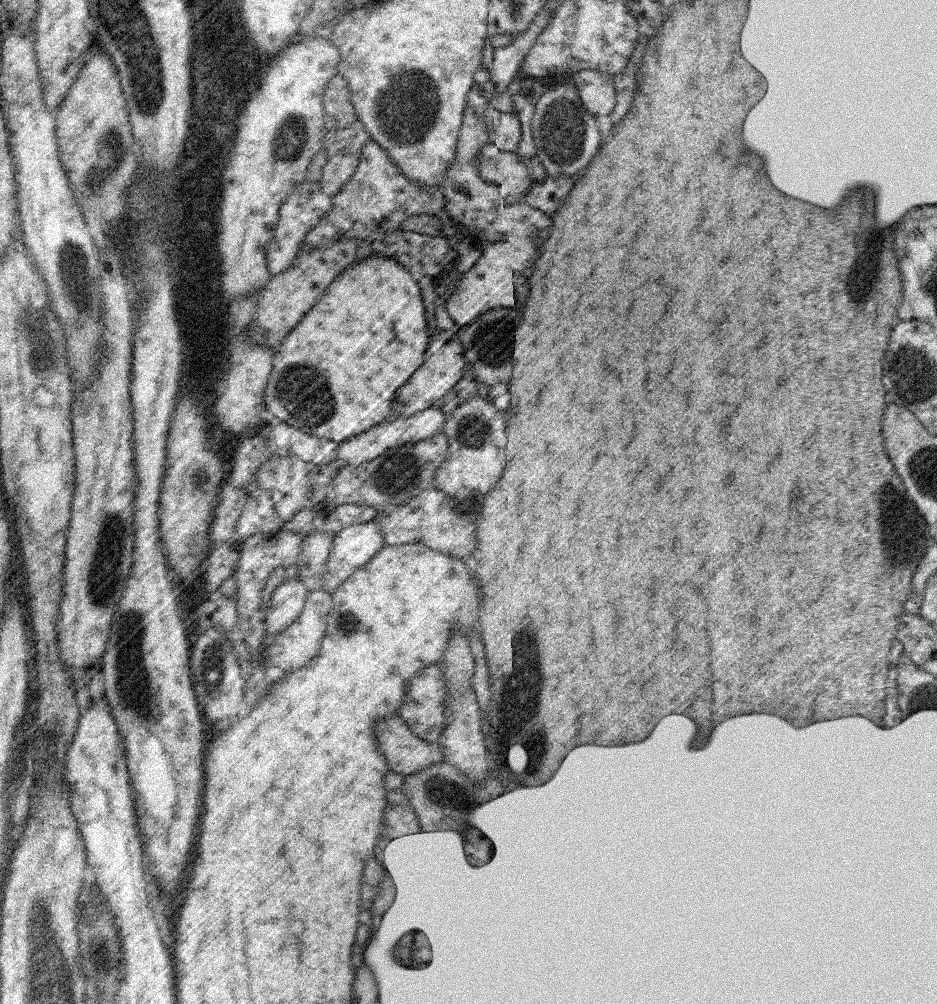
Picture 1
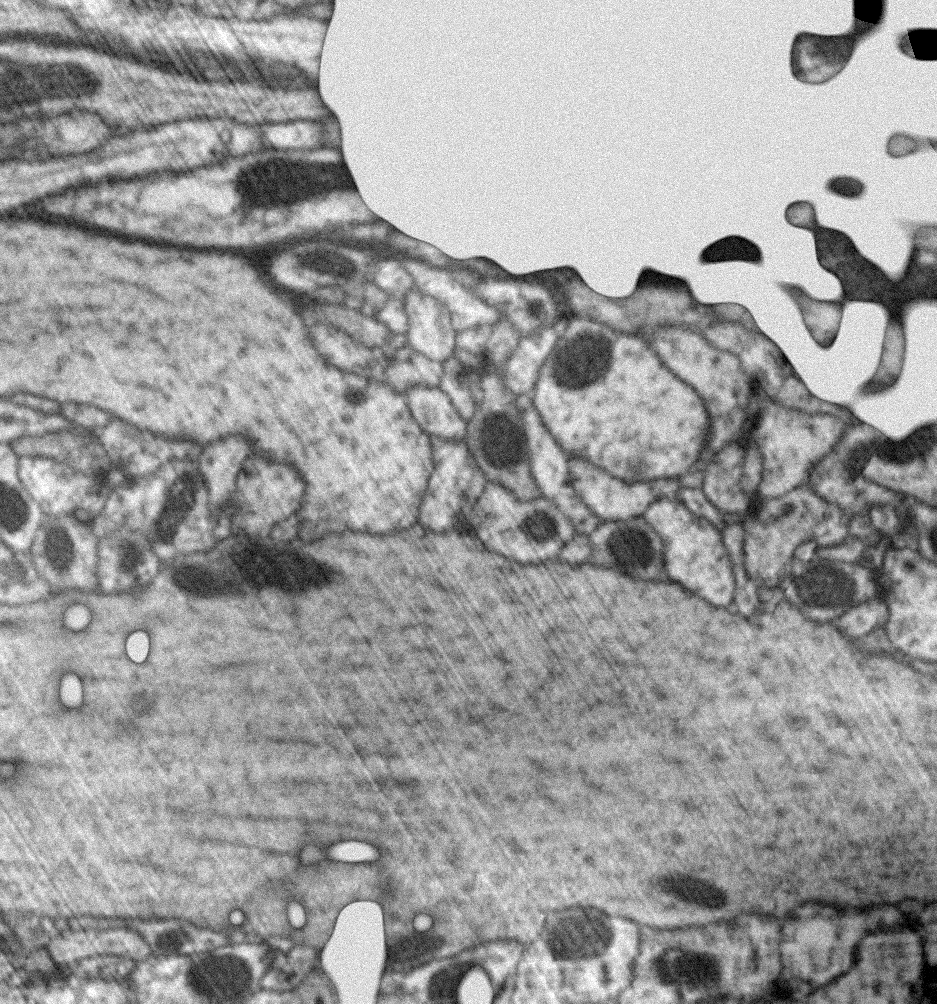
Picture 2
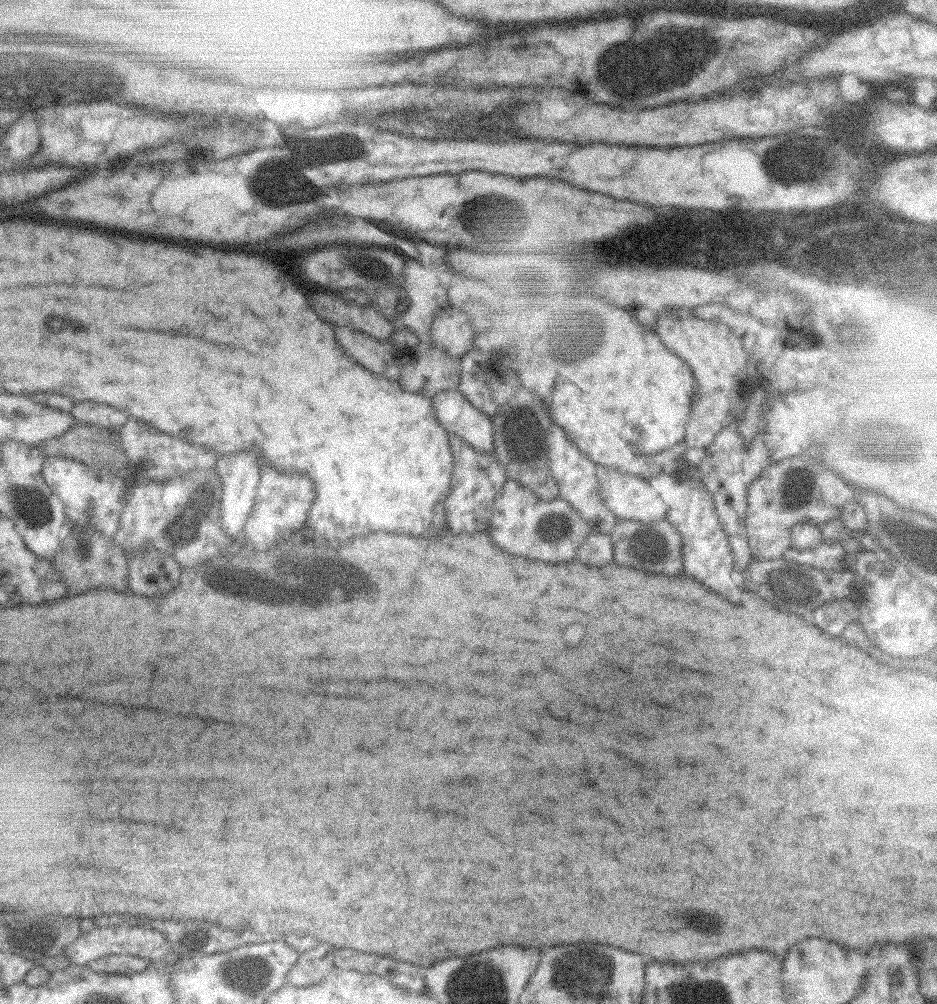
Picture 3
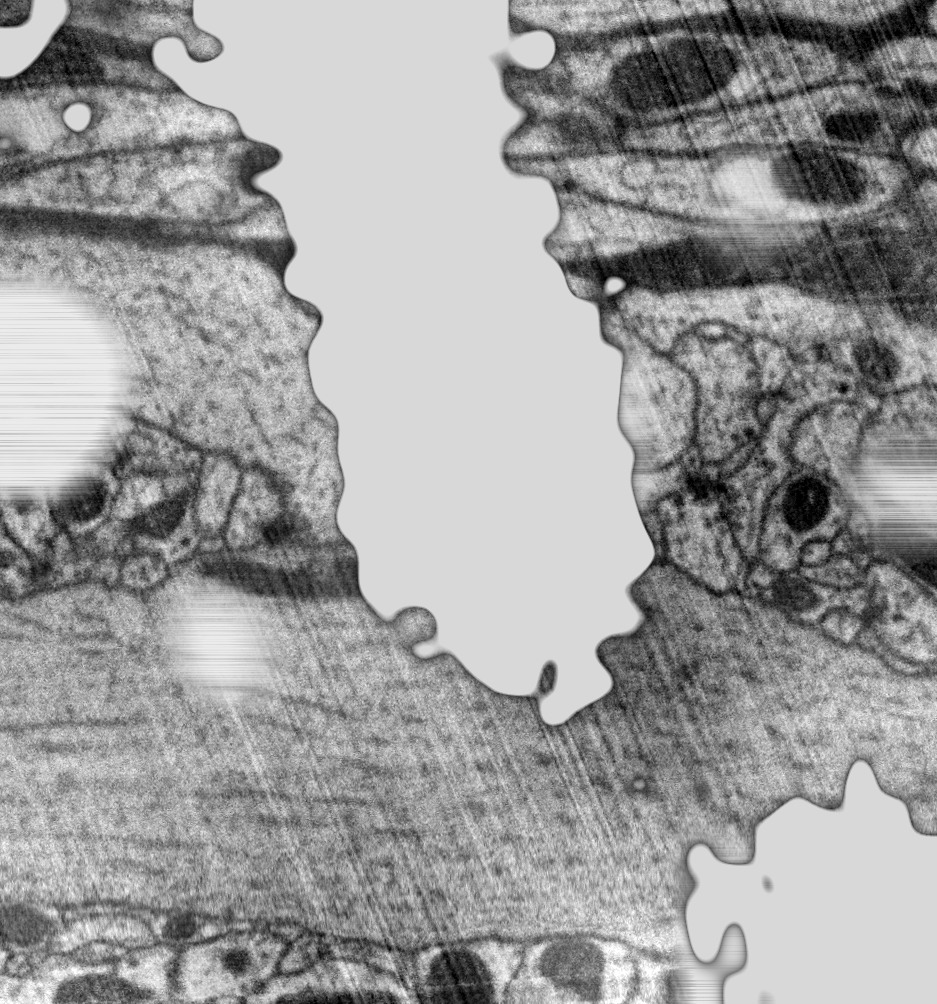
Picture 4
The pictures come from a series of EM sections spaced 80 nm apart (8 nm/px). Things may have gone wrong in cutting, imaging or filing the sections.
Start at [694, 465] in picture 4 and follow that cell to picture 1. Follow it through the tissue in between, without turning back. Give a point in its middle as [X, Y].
[444, 365]

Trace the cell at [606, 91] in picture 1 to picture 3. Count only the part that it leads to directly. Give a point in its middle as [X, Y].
[833, 617]

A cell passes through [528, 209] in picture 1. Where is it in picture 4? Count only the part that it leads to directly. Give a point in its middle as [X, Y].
[698, 539]

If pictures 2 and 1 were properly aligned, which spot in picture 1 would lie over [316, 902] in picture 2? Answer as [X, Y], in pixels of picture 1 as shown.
[854, 619]

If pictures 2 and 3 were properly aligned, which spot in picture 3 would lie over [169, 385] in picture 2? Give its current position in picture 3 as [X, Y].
[193, 382]

